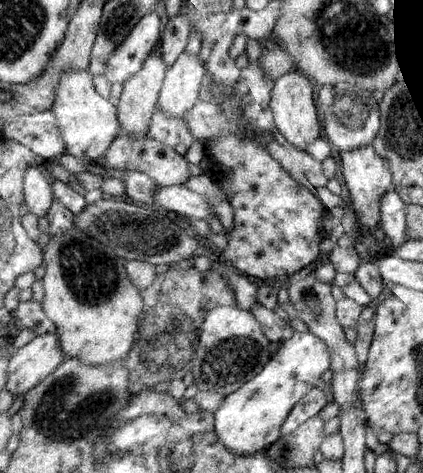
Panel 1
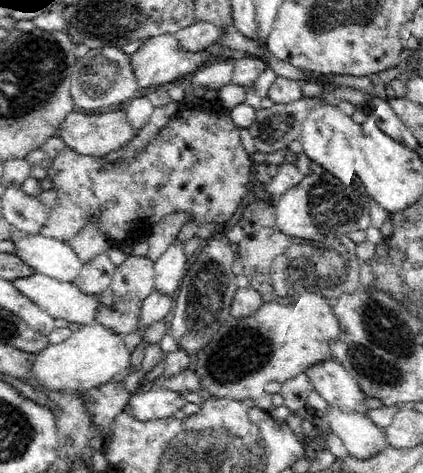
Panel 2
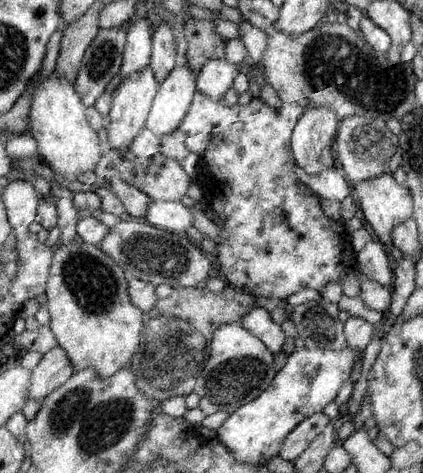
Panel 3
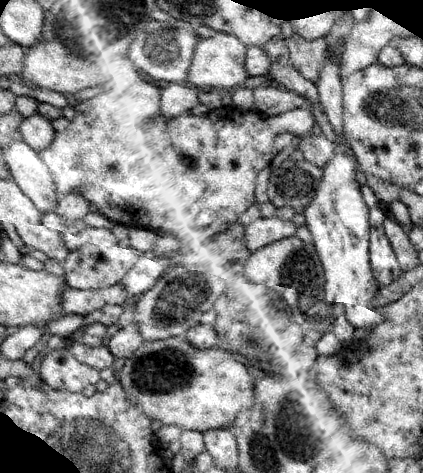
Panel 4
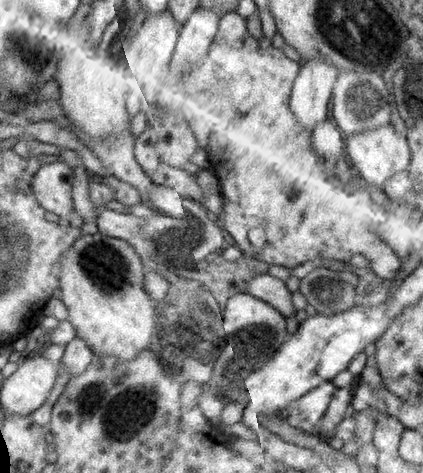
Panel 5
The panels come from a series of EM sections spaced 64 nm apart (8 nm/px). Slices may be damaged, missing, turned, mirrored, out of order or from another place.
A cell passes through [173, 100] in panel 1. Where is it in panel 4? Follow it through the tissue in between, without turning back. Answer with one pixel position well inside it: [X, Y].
[26, 166]

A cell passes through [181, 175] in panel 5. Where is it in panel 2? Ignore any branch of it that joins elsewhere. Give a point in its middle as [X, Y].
[169, 268]

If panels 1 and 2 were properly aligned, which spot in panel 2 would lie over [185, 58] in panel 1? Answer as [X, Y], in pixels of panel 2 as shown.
[31, 256]

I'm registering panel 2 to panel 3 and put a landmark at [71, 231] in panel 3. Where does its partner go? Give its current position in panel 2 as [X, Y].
[180, 376]

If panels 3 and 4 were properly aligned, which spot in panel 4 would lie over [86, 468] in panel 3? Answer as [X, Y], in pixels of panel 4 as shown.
[326, 471]

